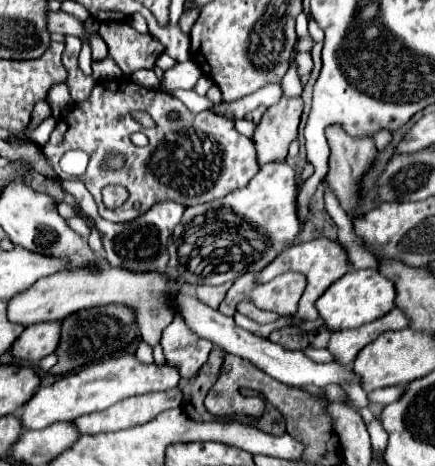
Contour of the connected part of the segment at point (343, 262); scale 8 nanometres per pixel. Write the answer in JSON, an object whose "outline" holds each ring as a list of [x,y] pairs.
{"outline":[[[315,238],[315,240],[303,242],[303,244],[295,244],[295,246],[289,246],[287,250],[283,250],[269,266],[265,266],[259,272],[257,280],[259,282],[267,282],[267,280],[273,280],[277,274],[283,274],[283,272],[301,272],[301,274],[305,274],[307,276],[307,288],[305,288],[305,294],[303,294],[303,298],[299,302],[299,312],[293,318],[297,318],[297,320],[315,320],[319,316],[317,308],[315,308],[317,298],[335,280],[339,280],[347,270],[349,270],[349,258],[347,258],[347,252],[343,250],[343,246],[337,240]]]}

